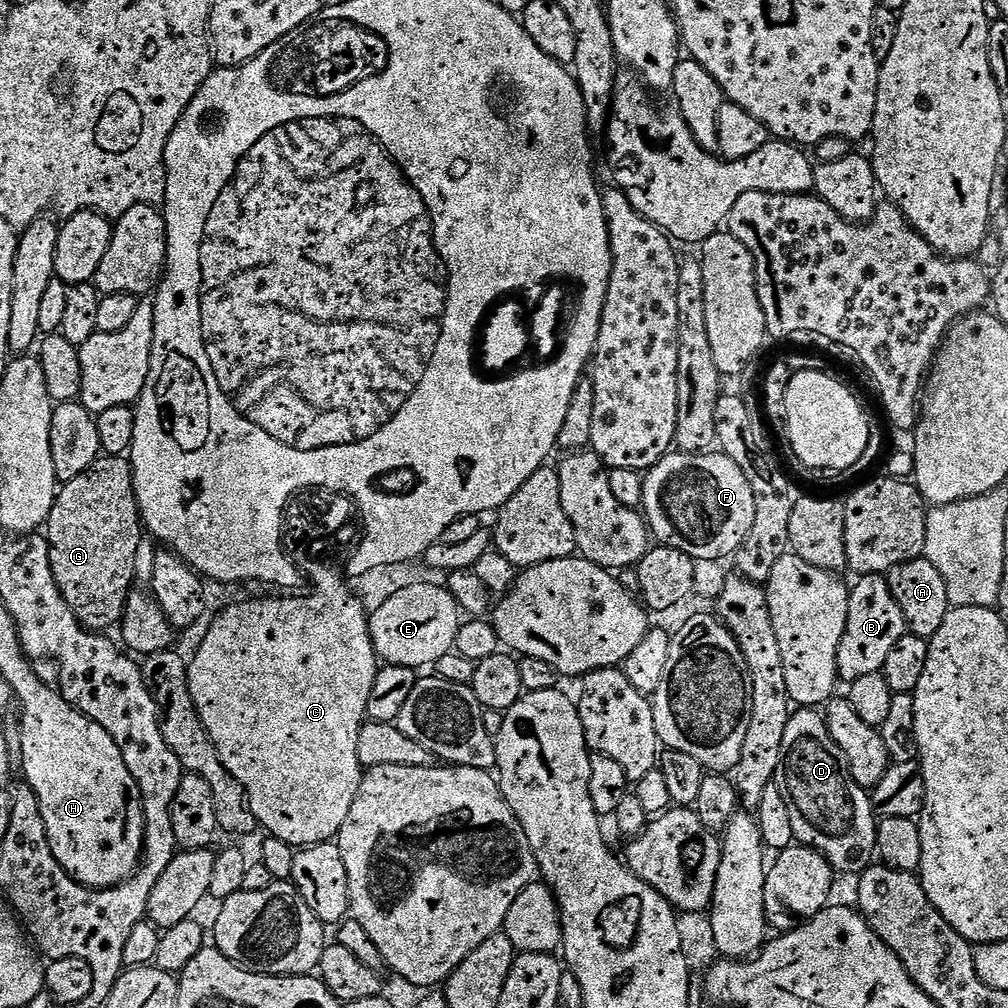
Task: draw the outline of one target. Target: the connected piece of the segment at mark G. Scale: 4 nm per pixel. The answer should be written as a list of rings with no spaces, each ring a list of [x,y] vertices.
[[[99,455],[78,478],[63,481],[57,491],[56,501],[48,515],[46,539],[50,550],[50,570],[54,570],[54,582],[62,590],[62,598],[74,610],[78,622],[89,632],[107,633],[124,619],[128,596],[134,590],[134,558],[142,535],[140,507],[134,490],[132,462],[127,455]]]

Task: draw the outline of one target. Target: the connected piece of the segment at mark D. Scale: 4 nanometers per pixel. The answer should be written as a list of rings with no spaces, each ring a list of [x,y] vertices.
[[[805,707],[793,711],[786,726],[782,780],[790,801],[790,822],[794,822],[797,845],[818,850],[837,873],[859,874],[877,859],[878,813],[872,806],[871,795],[854,782],[846,754],[834,742],[819,711]]]

